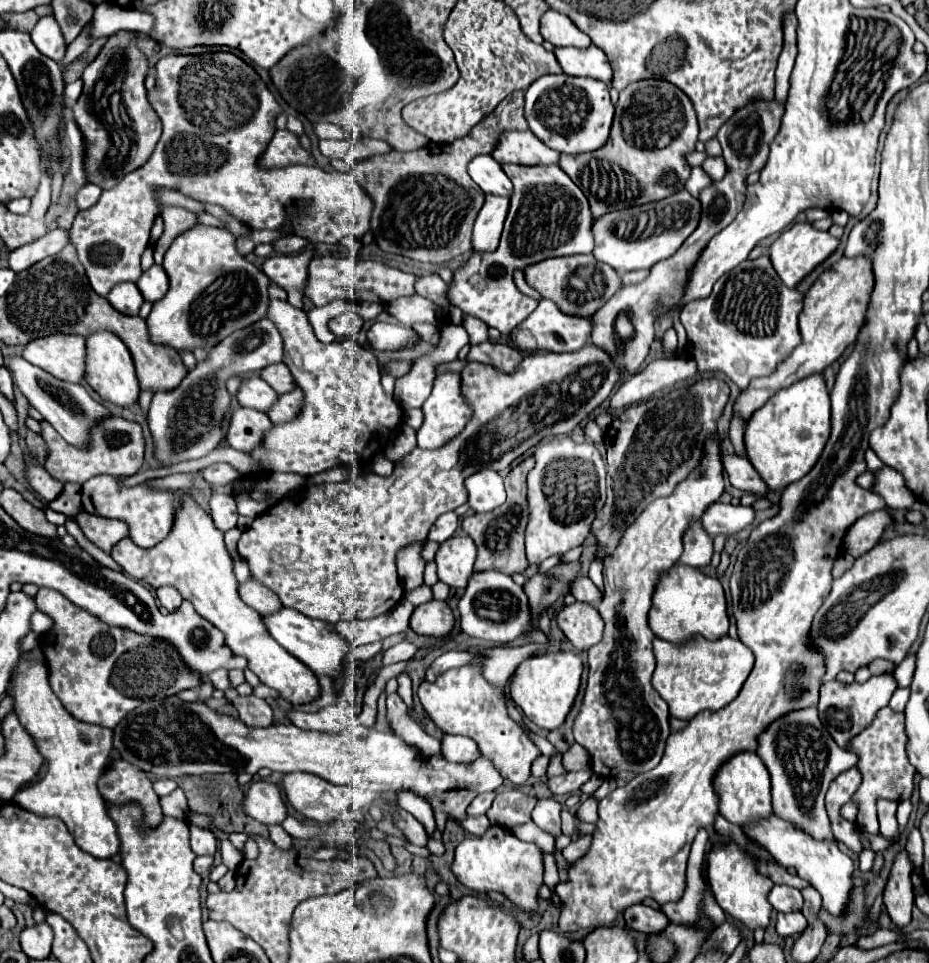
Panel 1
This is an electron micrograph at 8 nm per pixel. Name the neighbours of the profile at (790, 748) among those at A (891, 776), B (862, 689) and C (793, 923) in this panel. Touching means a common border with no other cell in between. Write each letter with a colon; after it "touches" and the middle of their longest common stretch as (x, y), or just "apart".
A: touches (856, 754)
B: touches (828, 731)
C: apart

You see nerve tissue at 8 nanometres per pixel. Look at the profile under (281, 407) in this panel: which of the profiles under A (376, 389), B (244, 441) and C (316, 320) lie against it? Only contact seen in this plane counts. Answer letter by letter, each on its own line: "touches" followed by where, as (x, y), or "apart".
A: touches (297, 412)
B: touches (269, 418)
C: apart

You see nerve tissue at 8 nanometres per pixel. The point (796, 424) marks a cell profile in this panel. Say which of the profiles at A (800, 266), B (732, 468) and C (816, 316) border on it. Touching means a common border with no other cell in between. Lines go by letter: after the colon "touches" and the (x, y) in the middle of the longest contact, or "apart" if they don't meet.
A: apart
B: touches (756, 471)
C: touches (780, 389)

